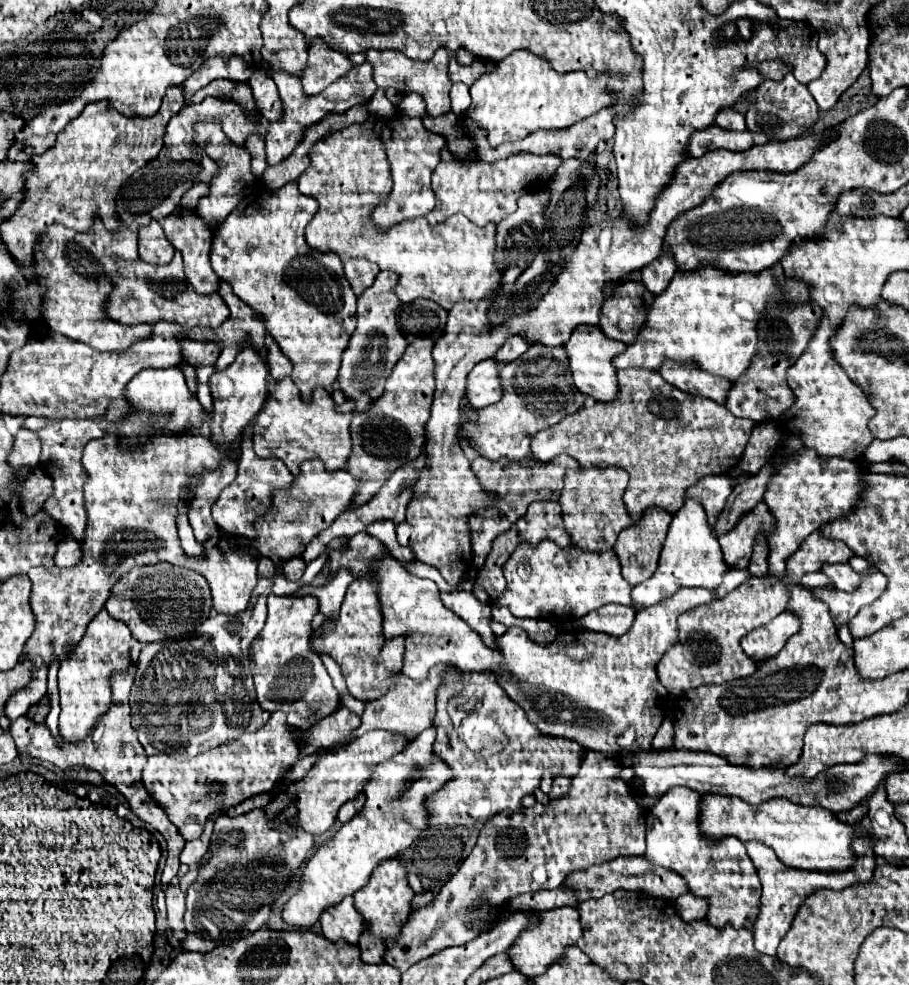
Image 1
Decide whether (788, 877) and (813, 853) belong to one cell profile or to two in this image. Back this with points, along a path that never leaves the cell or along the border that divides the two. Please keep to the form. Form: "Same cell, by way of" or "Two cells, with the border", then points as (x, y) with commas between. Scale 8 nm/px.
Two cells, with the border (765, 845), (770, 847), (786, 866), (794, 867), (798, 870), (840, 873), (848, 870), (851, 866)

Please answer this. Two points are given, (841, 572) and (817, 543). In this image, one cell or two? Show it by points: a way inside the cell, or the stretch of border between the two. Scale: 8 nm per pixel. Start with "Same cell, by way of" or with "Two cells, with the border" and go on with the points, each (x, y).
Two cells, with the border (820, 572), (823, 568), (823, 565), (826, 564), (848, 563)

